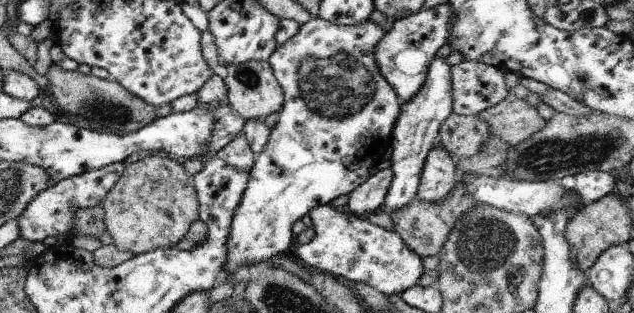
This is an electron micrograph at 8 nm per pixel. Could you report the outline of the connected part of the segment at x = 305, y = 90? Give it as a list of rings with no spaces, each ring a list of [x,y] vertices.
[[[310,18],[305,24],[299,26],[298,31],[294,37],[290,37],[288,41],[284,41],[282,45],[277,45],[276,49],[272,52],[272,55],[268,57],[268,65],[272,69],[272,73],[278,81],[283,93],[283,105],[278,113],[278,120],[269,130],[268,141],[262,148],[262,151],[255,156],[255,160],[251,170],[249,171],[250,177],[248,177],[248,185],[244,189],[242,199],[238,203],[238,207],[234,209],[234,213],[230,223],[230,231],[226,239],[226,259],[224,259],[224,265],[222,265],[222,271],[225,276],[231,274],[235,278],[239,277],[242,273],[251,272],[248,270],[248,265],[252,266],[252,270],[256,267],[256,263],[266,262],[272,256],[284,253],[290,246],[293,233],[290,231],[292,223],[302,219],[310,209],[318,207],[320,205],[326,205],[330,203],[332,199],[340,197],[340,195],[349,194],[353,189],[356,189],[363,181],[368,179],[370,171],[376,169],[378,163],[384,158],[384,153],[388,155],[393,139],[392,129],[396,121],[396,117],[400,112],[400,103],[394,90],[385,82],[385,79],[380,75],[376,63],[371,58],[374,55],[374,47],[376,43],[380,41],[385,30],[377,25],[372,20],[364,21],[364,23],[358,23],[358,25],[350,25],[350,27],[344,27],[343,25],[336,25],[329,21],[324,21],[321,18]]]

